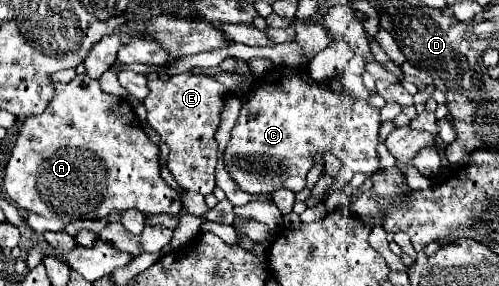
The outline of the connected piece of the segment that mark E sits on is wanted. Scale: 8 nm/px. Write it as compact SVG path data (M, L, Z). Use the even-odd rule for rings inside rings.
M179 73L169 81L151 79L149 97L143 101L147 107L147 123L169 145L167 169L175 181L187 189L207 195L215 189L215 165L217 165L217 141L215 133L221 125L221 111L227 101L227 89L209 75Z

